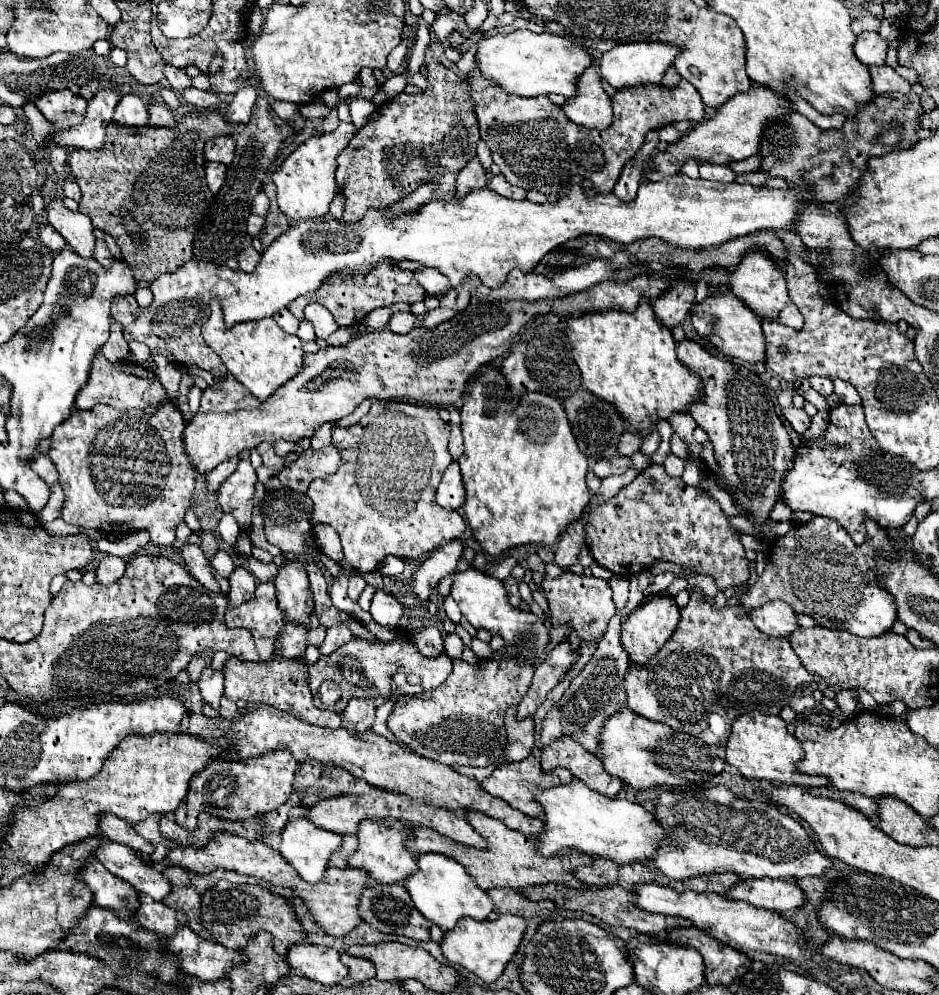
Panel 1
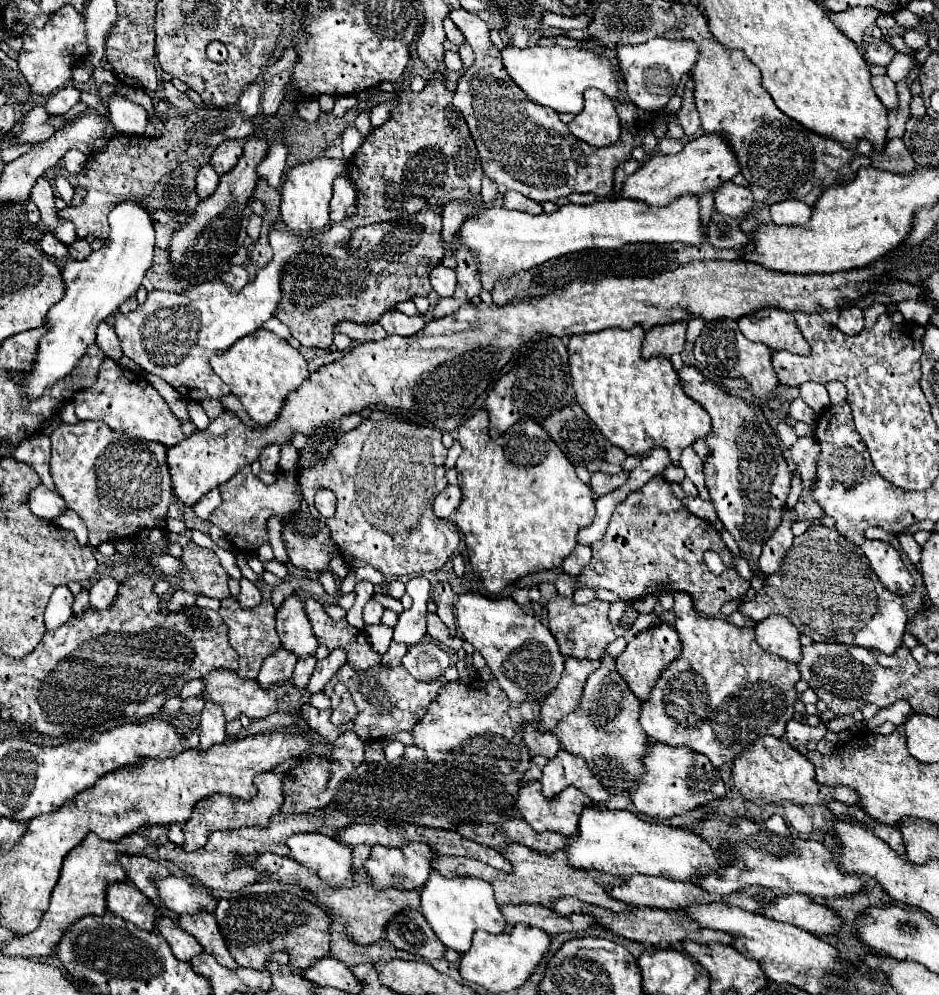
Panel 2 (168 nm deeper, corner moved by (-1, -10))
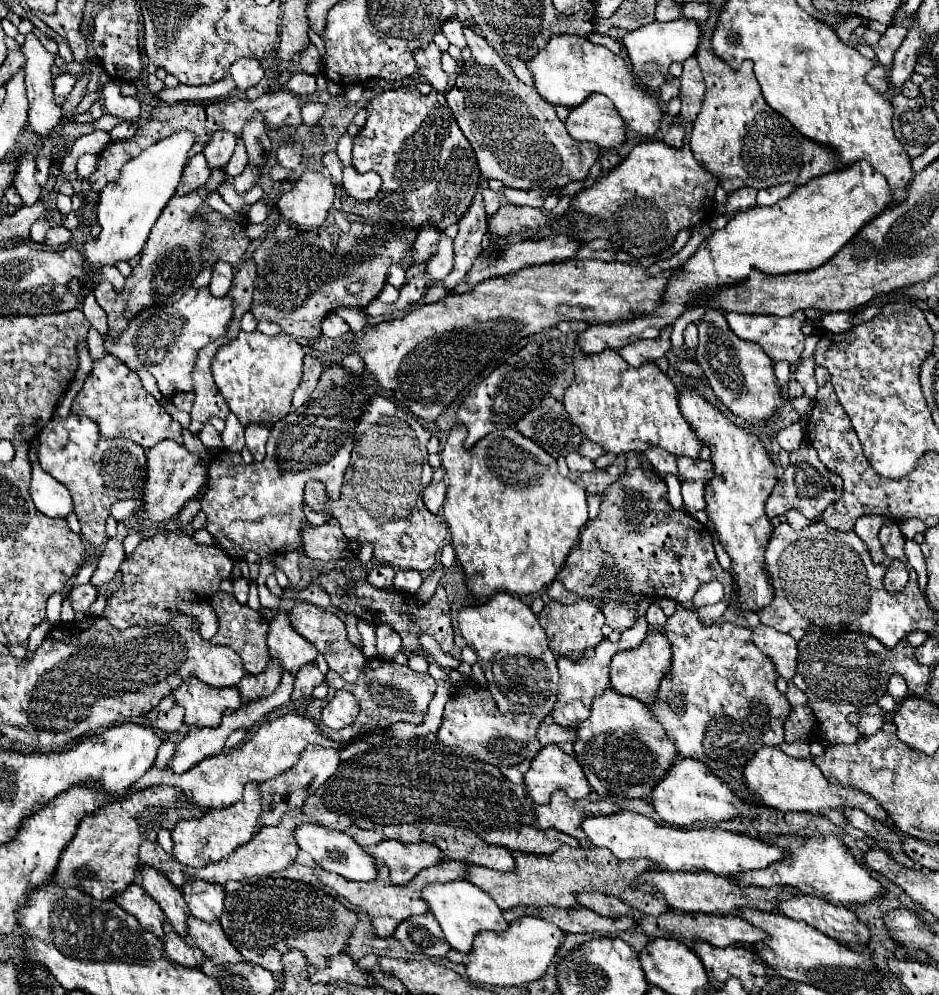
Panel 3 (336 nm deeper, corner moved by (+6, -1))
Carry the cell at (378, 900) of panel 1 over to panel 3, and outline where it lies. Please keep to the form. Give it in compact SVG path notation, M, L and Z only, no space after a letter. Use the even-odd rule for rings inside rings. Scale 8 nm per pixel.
M430 913L410 917L402 921L394 933L394 937L410 951L426 957L446 957L452 949L444 939L440 925Z

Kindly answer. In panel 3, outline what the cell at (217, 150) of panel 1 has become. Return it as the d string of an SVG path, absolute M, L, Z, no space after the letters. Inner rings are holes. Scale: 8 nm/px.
M218 131L216 135L212 135L210 143L202 151L206 161L208 161L208 167L210 169L222 169L230 161L234 147L236 147L236 135L234 133Z

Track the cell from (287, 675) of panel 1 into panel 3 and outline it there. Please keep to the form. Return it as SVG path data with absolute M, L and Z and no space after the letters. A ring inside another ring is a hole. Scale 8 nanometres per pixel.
M192 677L174 689L172 695L176 705L184 707L184 723L188 727L218 727L224 709L242 705L236 687L214 689Z

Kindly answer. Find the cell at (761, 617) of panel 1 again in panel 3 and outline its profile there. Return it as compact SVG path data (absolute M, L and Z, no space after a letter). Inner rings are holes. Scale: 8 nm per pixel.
M758 625L754 629L754 645L770 657L774 671L790 681L796 671L796 641L788 633L772 631L768 625Z

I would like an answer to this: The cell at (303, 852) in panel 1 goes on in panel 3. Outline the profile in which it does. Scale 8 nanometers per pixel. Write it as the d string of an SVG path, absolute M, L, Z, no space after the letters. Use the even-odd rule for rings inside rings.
M300 825L294 831L294 837L298 841L298 847L302 851L310 853L312 859L326 871L332 871L350 881L374 881L378 877L376 859L372 855L368 855L350 835L346 835L342 831L320 827L320 825Z

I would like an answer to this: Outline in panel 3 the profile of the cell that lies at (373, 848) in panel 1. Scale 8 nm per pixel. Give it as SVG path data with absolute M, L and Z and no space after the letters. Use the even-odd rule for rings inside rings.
M386 839L366 847L366 851L378 859L380 865L390 869L390 879L396 885L408 883L422 869L442 861L442 851L432 843L400 843Z

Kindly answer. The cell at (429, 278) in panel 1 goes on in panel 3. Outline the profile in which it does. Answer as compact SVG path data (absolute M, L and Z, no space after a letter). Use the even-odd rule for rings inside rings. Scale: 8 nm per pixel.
M440 235L436 253L432 255L432 259L426 263L426 273L434 279L440 281L444 279L454 267L454 247L452 247L452 239L448 235Z

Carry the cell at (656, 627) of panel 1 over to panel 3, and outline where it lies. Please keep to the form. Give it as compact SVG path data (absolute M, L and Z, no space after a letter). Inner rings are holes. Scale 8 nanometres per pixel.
M650 633L646 641L630 651L620 651L610 661L610 685L614 691L626 697L634 697L642 701L644 705L650 705L656 701L656 693L660 687L660 681L670 673L672 655L670 655L670 643L662 633Z

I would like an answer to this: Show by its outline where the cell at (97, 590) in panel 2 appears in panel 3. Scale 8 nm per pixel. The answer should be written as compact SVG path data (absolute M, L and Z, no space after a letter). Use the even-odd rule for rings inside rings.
M90 583L72 587L72 591L70 591L70 603L72 603L74 611L82 611L84 613L94 601L96 601L96 587L92 587Z

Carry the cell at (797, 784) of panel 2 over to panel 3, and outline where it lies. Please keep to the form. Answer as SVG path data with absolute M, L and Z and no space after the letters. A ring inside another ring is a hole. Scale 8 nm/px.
M762 747L752 761L744 765L744 779L746 787L768 807L774 807L778 811L808 811L814 815L820 815L828 809L842 811L846 807L854 807L870 815L872 819L892 827L892 819L882 811L878 803L874 803L872 797L864 795L862 791L856 789L844 789L830 785L820 769L810 761L810 759L792 759L778 747Z

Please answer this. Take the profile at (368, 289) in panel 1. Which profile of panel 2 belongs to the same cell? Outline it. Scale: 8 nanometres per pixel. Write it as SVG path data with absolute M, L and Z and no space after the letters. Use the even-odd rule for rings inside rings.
M427 204L407 220L381 222L353 228L349 258L345 262L329 256L303 254L287 264L283 278L283 304L275 316L289 326L293 338L305 348L329 348L333 330L343 320L369 324L399 302L427 296L431 292L431 266L443 260L441 246L443 206Z

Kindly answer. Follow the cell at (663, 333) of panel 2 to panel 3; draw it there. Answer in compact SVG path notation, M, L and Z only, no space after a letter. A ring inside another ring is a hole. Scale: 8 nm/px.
M666 327L664 331L660 331L658 339L636 341L636 343L630 343L626 347L620 347L618 355L632 367L640 367L642 363L656 361L656 359L664 357L672 347L670 345L670 331L672 331L672 327Z

